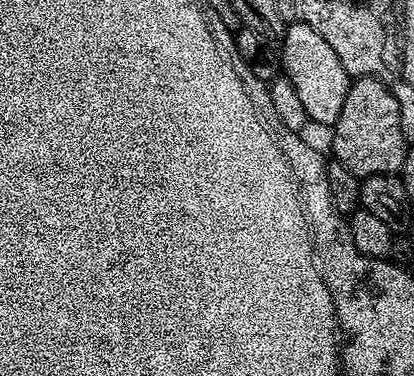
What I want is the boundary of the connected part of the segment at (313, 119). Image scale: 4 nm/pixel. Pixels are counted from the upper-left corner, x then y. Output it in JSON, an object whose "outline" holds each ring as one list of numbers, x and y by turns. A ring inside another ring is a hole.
{"outline":[[304,24,286,25,281,37,281,68,293,82,297,90,297,95,301,98,301,103,305,105,305,114,308,121,314,124,327,124,334,126,337,118,341,114,341,106,345,106,345,94,349,87,349,77,337,54,333,54,333,46,313,30,313,26]]}

